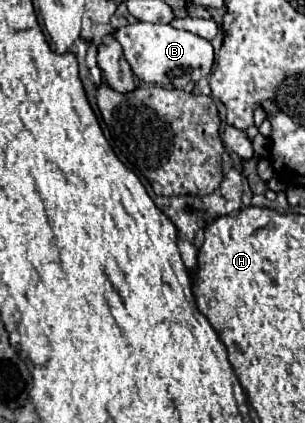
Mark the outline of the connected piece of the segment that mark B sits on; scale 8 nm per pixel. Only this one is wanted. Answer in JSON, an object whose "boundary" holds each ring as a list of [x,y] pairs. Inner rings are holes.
{"boundary":[[[135,22],[127,28],[119,28],[113,32],[117,42],[123,48],[123,54],[133,70],[143,82],[169,86],[169,88],[183,88],[189,82],[197,82],[209,76],[215,54],[209,40],[187,32],[177,30],[171,24],[149,24],[149,22]]]}

